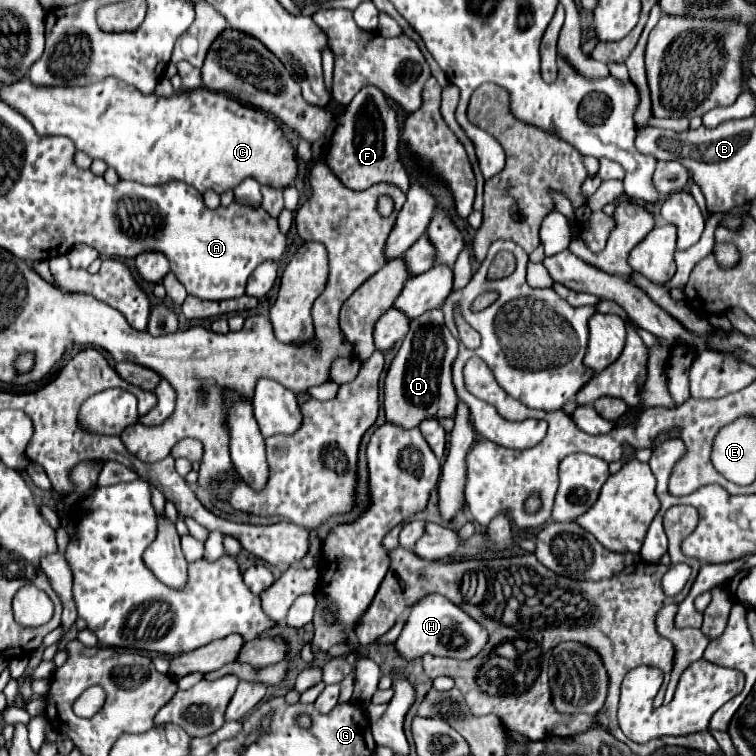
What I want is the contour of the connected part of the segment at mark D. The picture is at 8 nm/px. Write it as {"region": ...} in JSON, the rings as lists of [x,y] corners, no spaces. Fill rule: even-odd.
{"region":[[[432,309],[410,323],[410,331],[404,337],[384,381],[384,411],[386,421],[404,429],[416,427],[428,417],[454,417],[458,397],[452,385],[452,361],[458,355],[458,341],[444,325],[440,309]],[[430,409],[436,413],[430,415]]]}

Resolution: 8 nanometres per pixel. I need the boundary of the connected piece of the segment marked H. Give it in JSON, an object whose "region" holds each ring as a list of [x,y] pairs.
{"region":[[[426,595],[424,599],[420,599],[410,607],[408,621],[398,641],[394,643],[394,649],[404,661],[420,659],[426,653],[432,653],[438,657],[470,659],[484,647],[486,641],[488,641],[486,629],[478,625],[470,615],[466,615],[460,607],[456,607],[452,601],[448,601],[442,595]]]}

